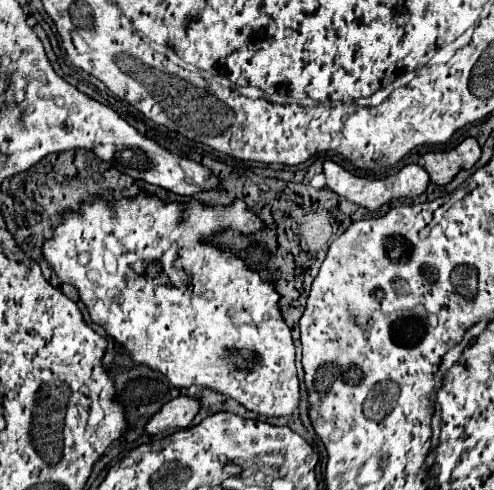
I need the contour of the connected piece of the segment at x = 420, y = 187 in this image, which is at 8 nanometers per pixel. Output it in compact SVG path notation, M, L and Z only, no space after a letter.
M324 161L324 175L326 175L326 185L334 193L338 193L340 197L348 199L350 203L356 203L360 207L366 207L368 211L376 211L382 205L390 203L392 199L422 195L426 191L426 187L428 187L428 181L430 181L428 173L420 165L416 165L416 163L410 163L410 165L402 167L398 173L394 173L390 177L384 177L384 179L368 179L368 177L356 177L352 173L348 173L344 167L340 167L334 161Z

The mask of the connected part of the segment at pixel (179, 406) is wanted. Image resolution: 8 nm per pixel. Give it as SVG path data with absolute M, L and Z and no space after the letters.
M176 397L168 401L150 421L144 425L144 431L150 435L158 435L168 429L184 429L192 423L200 405L194 397Z

